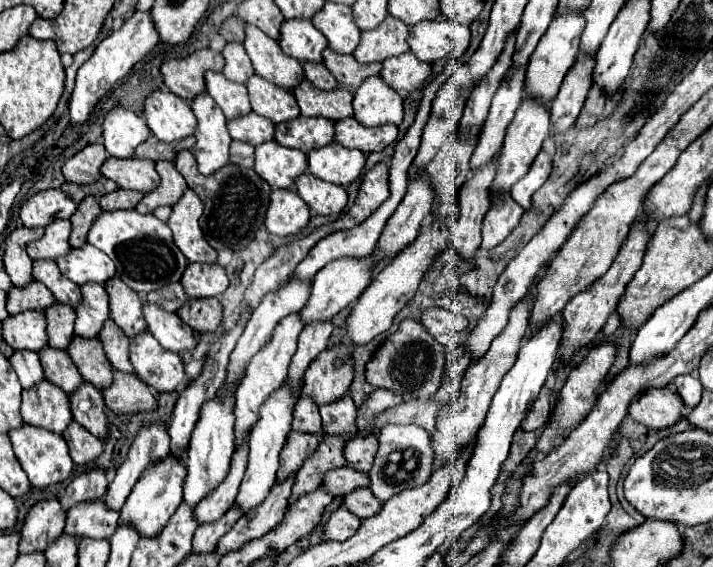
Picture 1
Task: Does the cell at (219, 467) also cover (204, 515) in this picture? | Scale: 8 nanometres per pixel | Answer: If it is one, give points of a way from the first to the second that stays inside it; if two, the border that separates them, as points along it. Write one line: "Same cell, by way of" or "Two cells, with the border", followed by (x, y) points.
Two cells, with the border (194, 507), (197, 507), (197, 504), (200, 504), (201, 500), (205, 499), (205, 496), (216, 491), (220, 487), (221, 482), (229, 475), (233, 453)

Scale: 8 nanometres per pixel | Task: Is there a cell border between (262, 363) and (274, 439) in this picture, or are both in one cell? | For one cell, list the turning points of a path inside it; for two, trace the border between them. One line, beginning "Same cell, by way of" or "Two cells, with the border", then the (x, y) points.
Two cells, with the border (247, 442), (253, 426), (259, 420), (260, 409), (265, 400), (278, 389), (281, 389), (281, 386), (288, 381)

